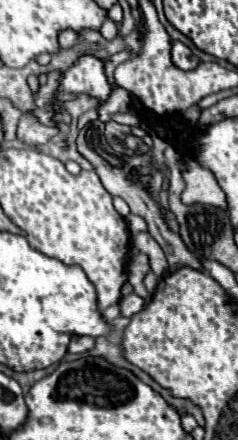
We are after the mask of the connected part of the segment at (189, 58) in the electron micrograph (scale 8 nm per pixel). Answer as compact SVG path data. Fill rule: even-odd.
M172 40L170 54L172 54L172 64L180 70L188 72L188 70L194 70L200 64L200 58L194 56L192 50L188 46L184 46L182 42L178 42L178 40Z

